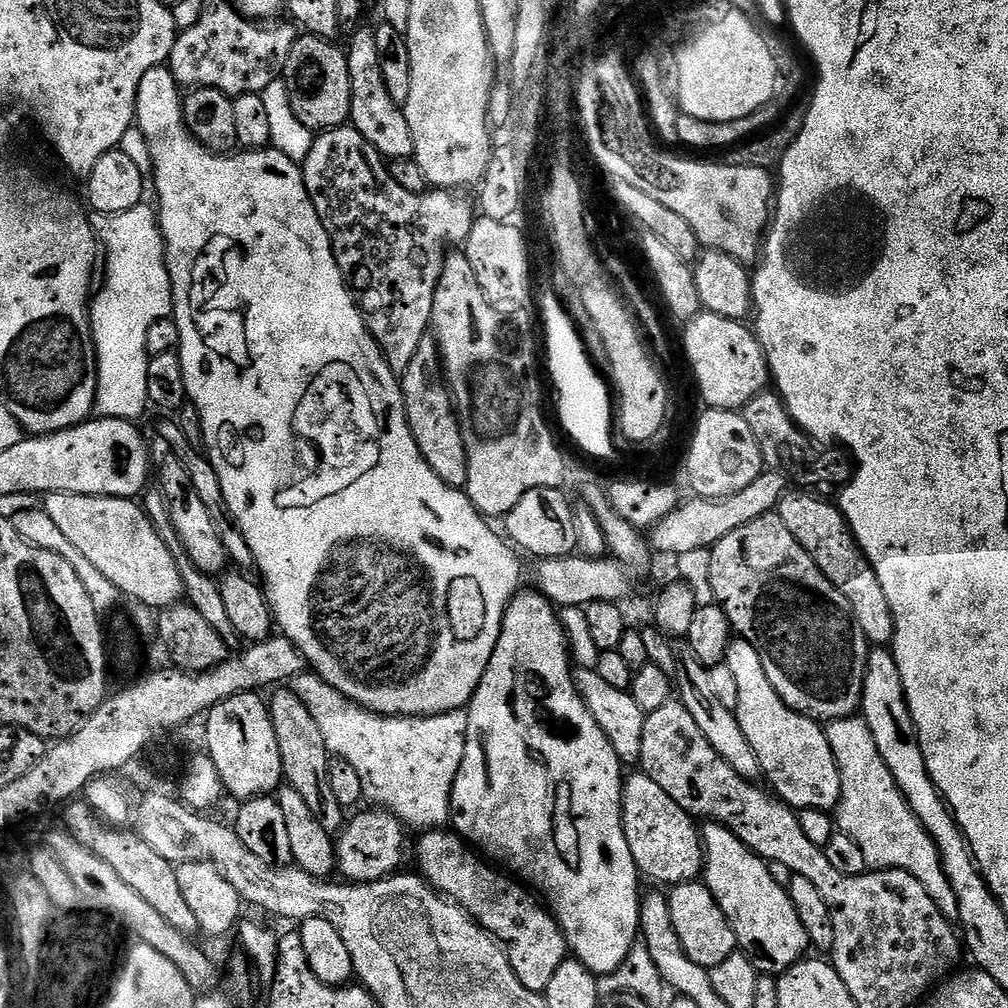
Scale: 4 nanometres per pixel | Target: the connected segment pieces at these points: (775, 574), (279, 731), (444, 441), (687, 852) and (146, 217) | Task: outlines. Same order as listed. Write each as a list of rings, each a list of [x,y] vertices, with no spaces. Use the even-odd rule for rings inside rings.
[[[779,511],[767,512],[762,514],[762,518],[754,518],[754,522],[746,522],[746,526],[738,526],[738,530],[734,530],[734,534],[726,534],[726,538],[722,538],[711,548],[710,556],[712,556],[712,561],[708,564],[708,584],[712,587],[713,594],[716,595],[713,596],[715,603],[719,604],[720,609],[726,614],[726,618],[732,624],[733,633],[739,639],[750,642],[754,646],[754,650],[758,650],[758,654],[762,658],[762,670],[766,670],[766,678],[770,678],[770,686],[774,686],[774,690],[778,690],[778,698],[782,698],[782,702],[786,706],[790,706],[790,710],[808,716],[817,722],[841,720],[847,716],[857,715],[864,693],[870,645],[854,618],[850,602],[846,602],[846,598],[838,590],[838,586],[834,586],[824,577],[822,570],[818,570],[814,558],[810,558],[810,554],[806,554],[806,550],[800,545],[798,538],[794,538],[794,534],[790,534],[790,530],[786,527],[786,522],[782,522]]]
[[[276,690],[272,694],[272,700],[270,696],[267,701],[268,713],[274,724],[274,738],[278,740],[278,750],[282,754],[287,787],[302,794],[302,799],[306,801],[306,806],[314,814],[314,818],[318,818],[322,830],[339,833],[346,823],[346,810],[338,806],[338,798],[334,798],[334,790],[330,790],[330,753],[326,741],[322,738],[322,730],[318,730],[310,710],[306,710],[306,702],[302,702],[302,698],[295,696],[291,690]]]
[[[426,338],[422,346],[418,346],[418,354],[406,366],[400,380],[400,389],[404,395],[406,418],[410,430],[414,434],[414,442],[418,442],[418,450],[422,458],[452,488],[461,490],[468,487],[468,455],[464,449],[465,433],[460,433],[460,424],[456,421],[457,409],[454,407],[452,393],[442,375],[442,357],[437,341]]]
[[[636,770],[624,782],[624,793],[622,794],[622,826],[626,834],[626,843],[630,846],[630,854],[634,856],[636,868],[645,881],[653,880],[656,884],[687,884],[695,881],[701,875],[704,866],[704,846],[701,833],[698,831],[697,821],[654,778],[650,778],[643,770]]]
[[[141,202],[125,212],[118,214],[96,214],[91,217],[92,227],[96,230],[102,245],[102,260],[108,263],[108,273],[104,285],[99,285],[90,304],[92,317],[92,340],[96,343],[96,406],[95,415],[100,418],[139,421],[144,411],[149,411],[147,331],[159,320],[167,320],[173,315],[172,287],[170,274],[164,257],[164,239],[160,233],[160,218],[155,207]]]

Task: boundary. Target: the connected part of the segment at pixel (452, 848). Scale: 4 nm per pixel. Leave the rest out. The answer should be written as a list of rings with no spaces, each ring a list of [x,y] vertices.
[[[428,830],[421,836],[424,837],[416,844],[419,875],[499,941],[508,953],[514,974],[518,974],[518,982],[522,982],[526,990],[543,994],[550,986],[550,978],[554,978],[554,970],[558,970],[570,956],[551,912],[519,879],[497,870],[487,859],[477,855],[455,831]]]

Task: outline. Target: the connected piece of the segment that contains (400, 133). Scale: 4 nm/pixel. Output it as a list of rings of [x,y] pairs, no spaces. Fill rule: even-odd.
[[[360,28],[352,36],[352,41],[346,44],[348,57],[348,69],[350,70],[350,124],[357,128],[370,142],[370,146],[376,148],[381,157],[388,156],[389,161],[406,160],[414,153],[414,138],[410,138],[410,122],[406,122],[406,114],[403,107],[390,98],[390,90],[386,90],[386,78],[382,78],[382,44],[368,28]]]

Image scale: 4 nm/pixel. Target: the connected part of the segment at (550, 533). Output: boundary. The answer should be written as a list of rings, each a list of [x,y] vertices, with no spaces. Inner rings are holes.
[[[560,488],[530,490],[522,494],[522,498],[518,498],[518,506],[514,506],[514,510],[510,510],[503,517],[503,531],[521,553],[529,552],[532,556],[540,556],[541,561],[546,561],[556,560],[560,556],[571,556],[576,552],[574,504],[562,493]]]

